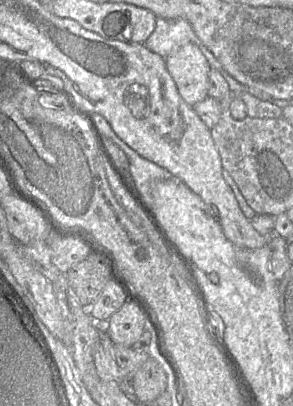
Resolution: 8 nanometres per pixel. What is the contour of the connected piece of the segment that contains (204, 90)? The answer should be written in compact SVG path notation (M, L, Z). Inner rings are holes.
M187 43L165 59L169 74L182 99L191 107L208 96L211 70L207 58L194 43Z

